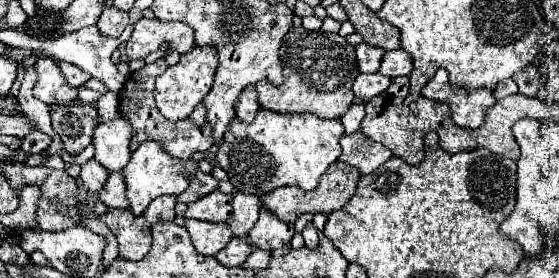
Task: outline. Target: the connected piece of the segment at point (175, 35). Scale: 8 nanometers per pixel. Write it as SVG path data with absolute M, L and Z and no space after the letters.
M139 19L133 27L129 41L125 43L125 53L129 59L145 59L149 53L157 51L163 43L169 43L171 47L177 49L179 55L185 55L195 47L193 29L185 23Z

